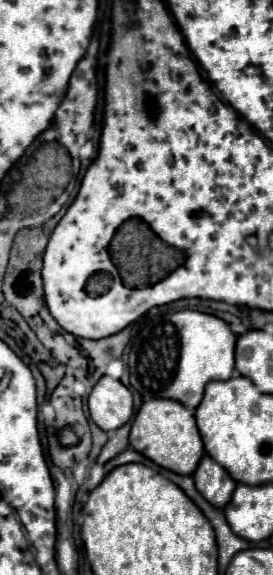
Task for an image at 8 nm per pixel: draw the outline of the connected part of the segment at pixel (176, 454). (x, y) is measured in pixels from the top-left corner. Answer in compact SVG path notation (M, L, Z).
M150 399L140 407L132 423L130 447L178 475L192 475L204 457L204 445L196 427L194 411L172 399Z

